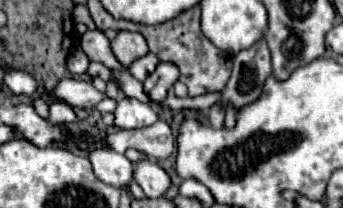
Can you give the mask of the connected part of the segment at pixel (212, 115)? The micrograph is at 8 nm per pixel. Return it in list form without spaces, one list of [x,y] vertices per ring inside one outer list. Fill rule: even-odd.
[[[214,104],[214,106],[210,108],[208,120],[210,120],[210,124],[212,124],[214,128],[222,128],[222,126],[224,126],[224,110],[222,110],[220,104]]]

